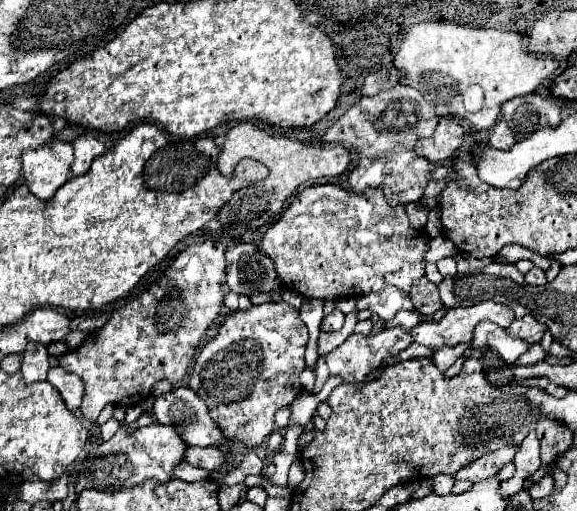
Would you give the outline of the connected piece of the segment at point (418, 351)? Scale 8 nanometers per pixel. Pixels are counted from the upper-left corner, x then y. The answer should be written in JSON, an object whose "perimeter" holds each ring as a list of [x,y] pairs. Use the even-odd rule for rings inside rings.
{"perimeter":[[[412,343],[407,349],[405,349],[405,351],[402,351],[399,355],[397,355],[397,357],[391,357],[391,359],[387,361],[387,365],[393,365],[395,363],[416,357],[425,357],[432,360],[433,352],[425,346],[419,346],[416,343]]]}

